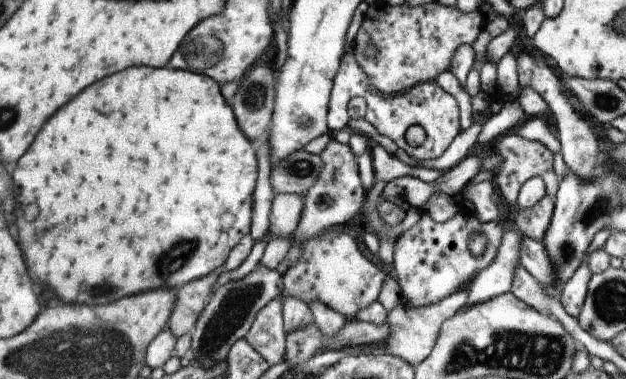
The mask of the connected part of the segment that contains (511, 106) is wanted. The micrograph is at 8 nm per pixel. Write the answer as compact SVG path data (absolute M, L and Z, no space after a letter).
M505 100L501 104L501 110L497 114L493 114L479 130L475 142L477 144L485 144L491 140L497 140L505 130L513 128L519 120L523 118L523 110L519 106L517 100Z

